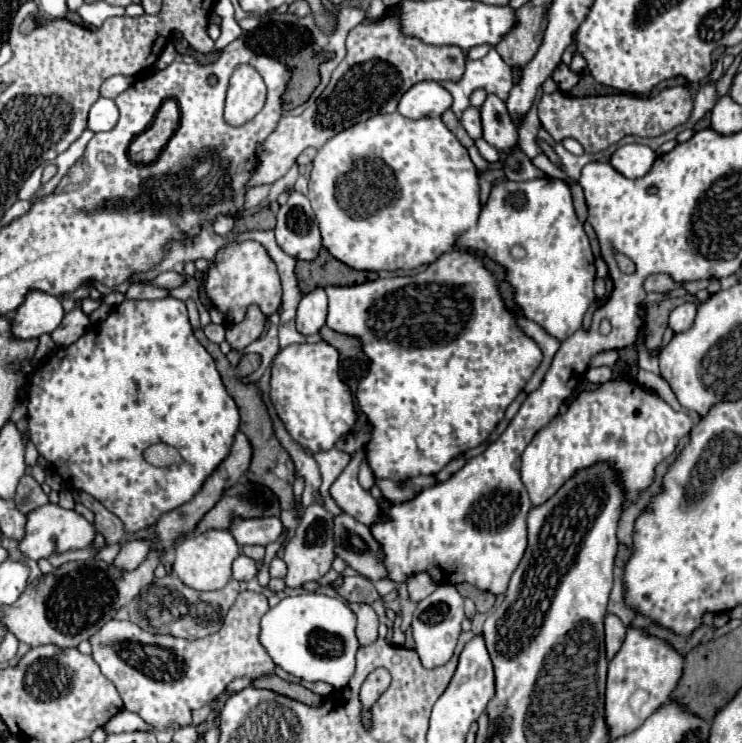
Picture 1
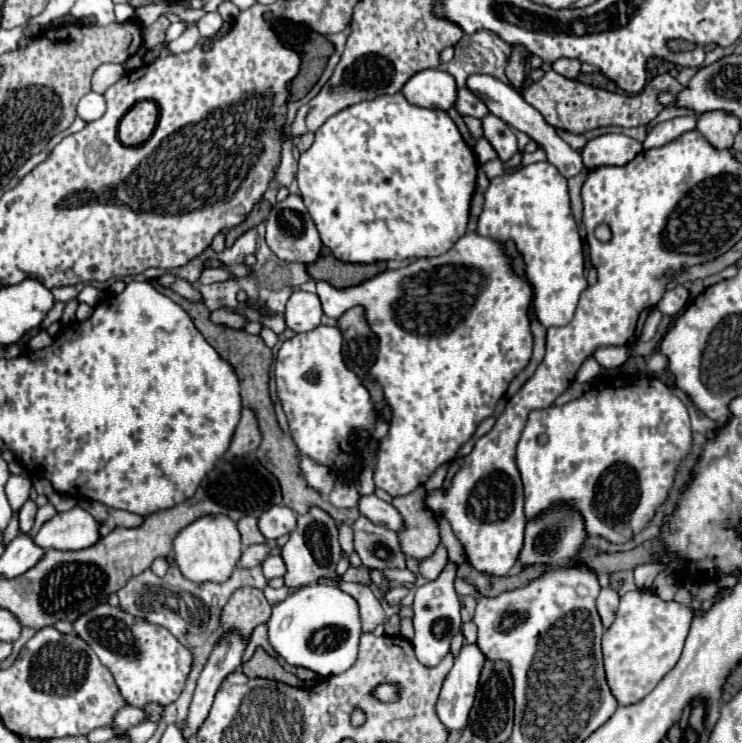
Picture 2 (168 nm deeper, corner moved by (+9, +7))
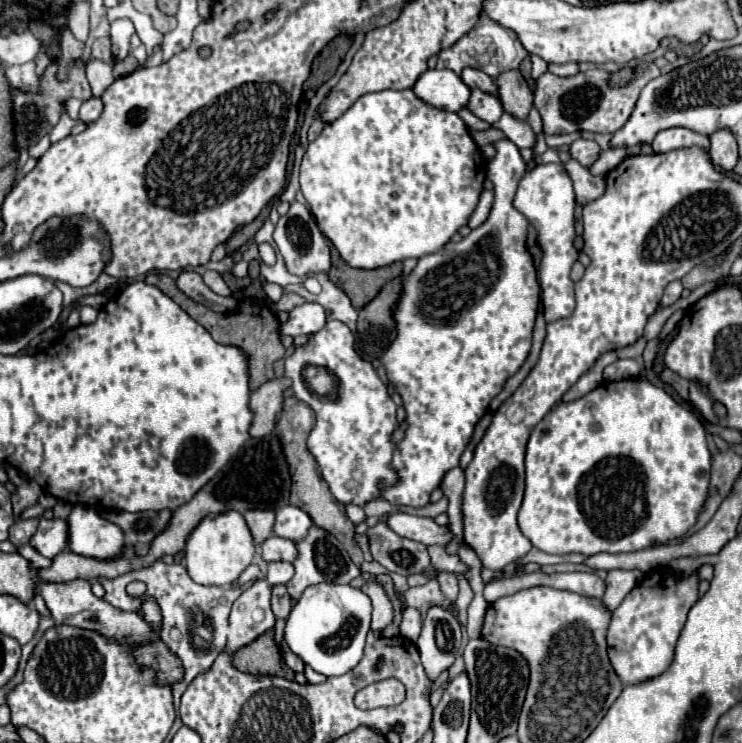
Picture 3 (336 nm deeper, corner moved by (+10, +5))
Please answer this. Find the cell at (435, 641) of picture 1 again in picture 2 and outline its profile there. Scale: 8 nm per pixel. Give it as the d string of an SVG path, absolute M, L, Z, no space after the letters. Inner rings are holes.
M447 560L447 566L439 574L437 580L427 582L425 586L417 588L415 602L413 602L413 624L415 624L415 638L413 648L417 654L417 660L423 666L437 666L445 654L449 654L449 644L455 634L461 632L461 614L459 614L459 596L453 588L453 580L457 576L457 564Z

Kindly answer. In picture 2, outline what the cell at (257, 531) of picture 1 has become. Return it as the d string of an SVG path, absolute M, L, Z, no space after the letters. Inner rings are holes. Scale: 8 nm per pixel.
M273 506L259 518L259 530L267 540L291 534L293 526L297 526L297 514L287 506Z

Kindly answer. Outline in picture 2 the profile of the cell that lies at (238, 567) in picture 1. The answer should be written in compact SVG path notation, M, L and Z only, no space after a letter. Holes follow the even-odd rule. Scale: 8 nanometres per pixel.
M255 544L255 546L247 546L241 554L241 560L239 564L245 566L245 568L253 568L253 566L259 566L265 558L273 556L273 554L281 554L281 548L279 546L269 546L269 544Z

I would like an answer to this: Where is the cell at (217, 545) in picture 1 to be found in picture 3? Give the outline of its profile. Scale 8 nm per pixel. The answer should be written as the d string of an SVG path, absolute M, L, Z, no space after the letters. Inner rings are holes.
M228 512L218 516L206 516L188 536L184 548L186 570L190 578L198 584L226 586L234 584L238 576L252 564L256 546L252 544L252 536L240 512Z

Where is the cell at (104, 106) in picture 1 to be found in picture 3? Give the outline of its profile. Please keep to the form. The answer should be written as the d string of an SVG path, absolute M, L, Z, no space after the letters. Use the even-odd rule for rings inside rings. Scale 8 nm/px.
M90 98L90 100L86 100L86 102L80 106L80 120L86 122L86 124L94 122L94 120L102 114L102 108L104 108L104 104L102 104L100 98Z

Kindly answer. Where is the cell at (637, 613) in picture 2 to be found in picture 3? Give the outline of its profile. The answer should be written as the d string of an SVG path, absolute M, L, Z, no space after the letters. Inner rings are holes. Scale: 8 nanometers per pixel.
M654 572L646 576L612 612L608 628L608 658L624 686L648 682L664 674L672 660L678 636L684 628L688 610L698 600L698 578L680 578L670 572Z

